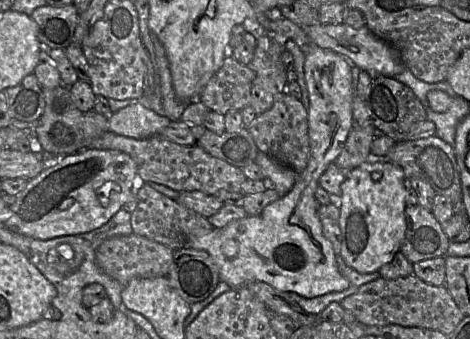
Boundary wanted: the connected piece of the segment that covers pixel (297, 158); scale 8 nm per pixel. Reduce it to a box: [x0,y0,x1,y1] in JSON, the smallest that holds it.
[247,93,310,175]

